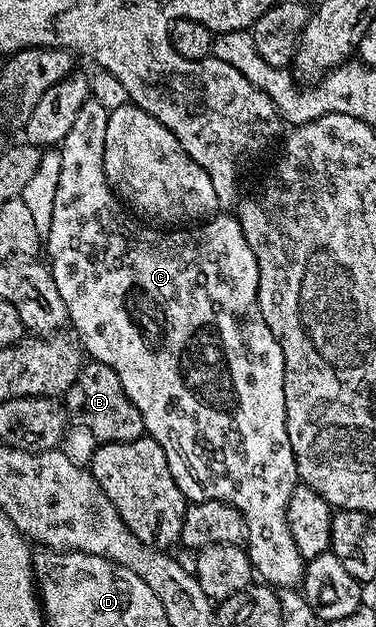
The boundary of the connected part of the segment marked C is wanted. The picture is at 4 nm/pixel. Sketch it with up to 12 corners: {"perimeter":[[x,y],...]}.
{"perimeter":[[108,113],[45,235],[82,349],[184,498],[298,587],[285,356],[238,217],[144,224]]}

